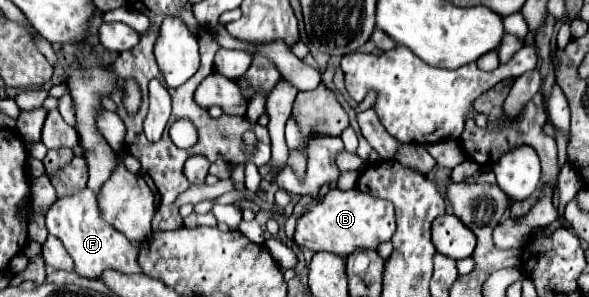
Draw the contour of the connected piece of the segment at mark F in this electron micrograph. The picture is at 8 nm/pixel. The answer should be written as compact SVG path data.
M81 189L71 197L57 199L47 211L47 231L61 239L67 253L73 257L75 273L79 277L101 279L103 271L107 269L125 275L143 273L137 263L137 247L125 235L121 235L117 229L113 229L109 223L101 219L97 195L91 189Z

